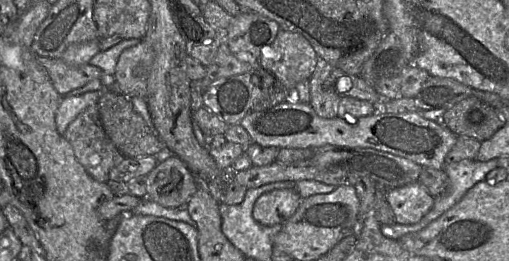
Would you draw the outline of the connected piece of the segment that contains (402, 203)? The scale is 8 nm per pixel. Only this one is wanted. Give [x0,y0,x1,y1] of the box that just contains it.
[384,181,434,225]

